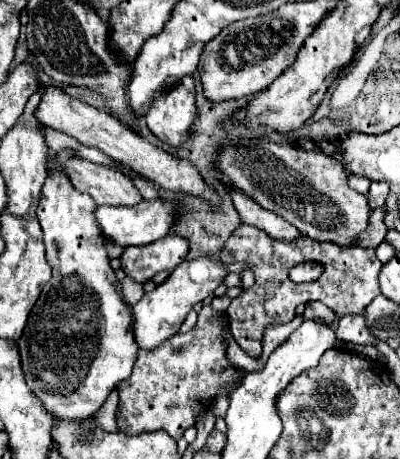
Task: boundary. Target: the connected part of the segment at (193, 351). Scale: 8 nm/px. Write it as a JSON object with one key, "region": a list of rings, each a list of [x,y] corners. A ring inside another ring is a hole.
{"region":[[[203,306],[191,332],[171,336],[165,340],[165,344],[161,344],[161,348],[153,348],[153,352],[139,350],[139,358],[131,376],[117,386],[117,424],[121,430],[129,434],[163,430],[173,440],[179,440],[189,426],[195,426],[197,416],[211,408],[213,400],[225,386],[231,390],[239,386],[239,380],[245,376],[245,372],[233,368],[227,360],[227,320],[229,318],[223,312],[217,312],[211,306]]]}

